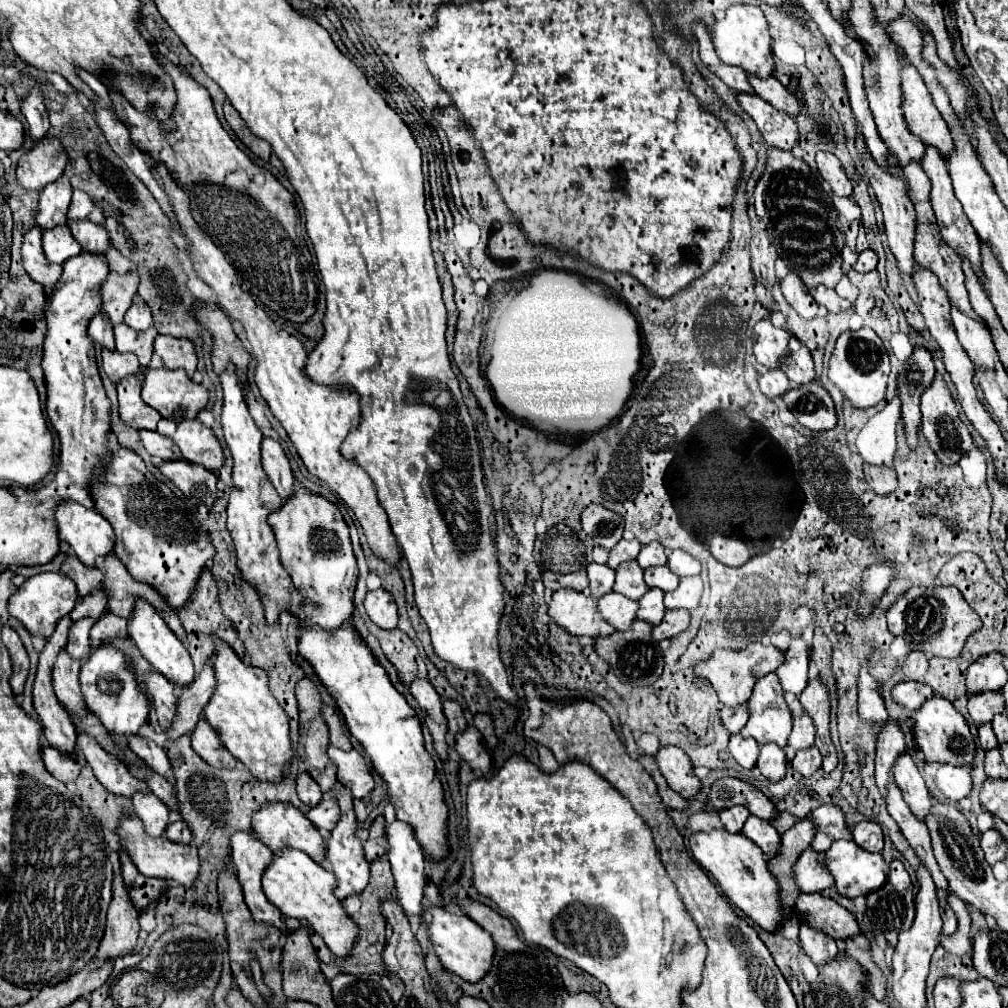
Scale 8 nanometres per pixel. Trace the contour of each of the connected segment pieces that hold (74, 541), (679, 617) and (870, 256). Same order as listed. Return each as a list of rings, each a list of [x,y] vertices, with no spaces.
[[[63,502],[55,518],[61,540],[75,550],[85,566],[99,566],[101,558],[113,552],[115,532],[97,510],[87,510],[77,502]]]
[[[667,610],[663,622],[653,628],[653,638],[657,642],[665,638],[673,638],[689,628],[689,620],[691,620],[689,610]]]
[[[863,250],[857,258],[857,262],[853,264],[853,270],[857,272],[869,272],[877,266],[877,254],[873,250]]]

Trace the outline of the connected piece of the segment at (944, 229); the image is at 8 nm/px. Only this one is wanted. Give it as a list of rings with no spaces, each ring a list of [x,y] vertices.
[[[925,146],[925,154],[921,158],[921,168],[931,178],[931,204],[933,204],[933,212],[937,216],[937,226],[941,230],[941,236],[945,238],[945,242],[949,242],[949,246],[953,246],[953,250],[957,250],[959,254],[965,254],[971,260],[973,270],[977,274],[981,274],[981,270],[979,270],[979,258],[981,258],[979,256],[979,236],[973,230],[969,218],[965,216],[961,202],[955,198],[951,178],[949,178],[949,172],[947,172],[947,164],[945,164],[941,152],[935,146]]]

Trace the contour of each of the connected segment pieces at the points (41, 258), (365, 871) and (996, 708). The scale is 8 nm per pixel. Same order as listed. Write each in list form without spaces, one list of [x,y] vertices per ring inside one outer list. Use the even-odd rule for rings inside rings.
[[[33,228],[23,238],[23,266],[27,274],[43,284],[47,290],[53,290],[59,282],[63,268],[59,264],[53,264],[45,258],[45,252],[41,248],[41,230]]]
[[[341,784],[339,788],[333,788],[333,796],[339,804],[339,810],[341,810],[341,818],[337,822],[337,826],[333,828],[331,832],[331,840],[327,842],[327,862],[333,866],[333,874],[337,876],[337,898],[345,900],[347,896],[351,896],[353,892],[361,892],[367,882],[369,882],[369,862],[365,860],[363,856],[363,846],[361,846],[361,840],[357,838],[355,830],[357,830],[357,818],[355,818],[355,812],[353,812],[353,798],[351,798],[351,790]]]
[[[1001,692],[969,694],[969,714],[975,724],[991,722],[995,714],[1005,710],[1005,698]]]

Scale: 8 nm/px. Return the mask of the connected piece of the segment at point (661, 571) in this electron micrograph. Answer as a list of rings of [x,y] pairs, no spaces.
[[[653,566],[645,570],[645,582],[649,588],[661,588],[663,592],[673,592],[679,586],[679,576],[667,566]]]

